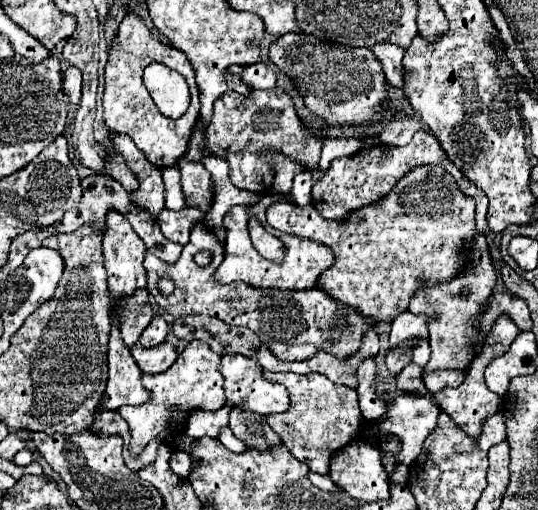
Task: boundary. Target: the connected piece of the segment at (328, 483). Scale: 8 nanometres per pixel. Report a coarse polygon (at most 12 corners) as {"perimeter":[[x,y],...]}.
{"perimeter":[[308,473],[312,485],[322,491],[342,491],[328,475]]}

